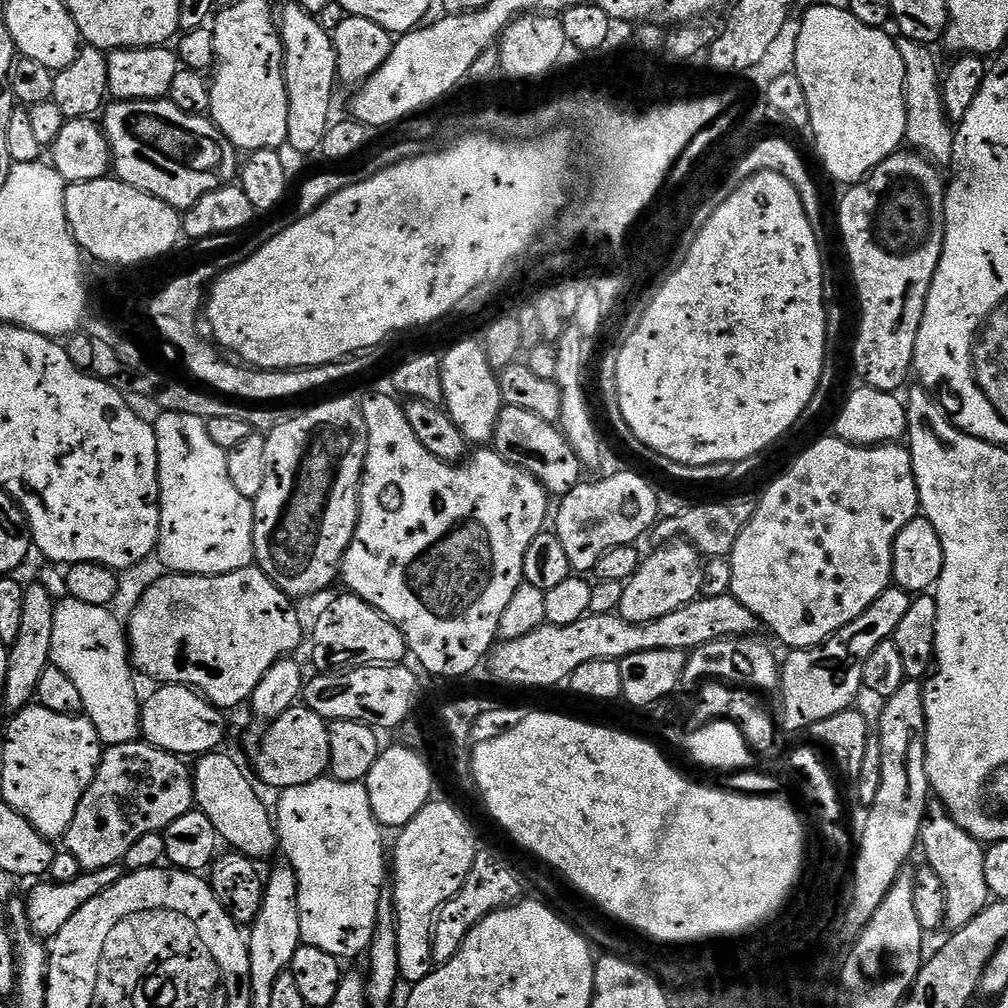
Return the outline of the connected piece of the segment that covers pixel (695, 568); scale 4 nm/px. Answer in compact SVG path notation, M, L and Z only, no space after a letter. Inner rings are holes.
M681 538L670 544L659 545L643 557L640 568L626 581L618 615L631 624L654 622L662 614L670 614L690 602L699 600L704 588L705 557L687 540Z

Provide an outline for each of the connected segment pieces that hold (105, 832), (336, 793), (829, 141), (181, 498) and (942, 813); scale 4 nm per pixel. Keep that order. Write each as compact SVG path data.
M147 742L113 744L103 749L94 782L90 782L86 794L82 794L82 802L78 802L78 810L74 810L74 822L70 822L70 826L66 829L62 837L63 847L77 859L80 869L86 872L93 872L94 870L102 870L111 864L120 864L123 861L126 850L130 850L130 846L134 846L134 842L138 842L138 838L143 838L145 834L150 834L151 832L163 833L164 829L170 826L170 822L174 822L174 818L182 818L182 814L193 811L196 803L196 795L192 789L189 765L187 768L184 764L187 763L181 757L175 756L172 752L168 752L164 748L156 748Z
M321 778L306 782L302 786L290 786L279 793L280 801L274 804L274 823L282 837L282 852L287 863L296 872L302 889L302 916L312 920L310 942L318 950L335 956L341 962L363 957L368 951L371 935L364 934L357 940L344 940L336 929L339 916L368 916L369 921L378 918L378 902L386 890L386 848L382 826L370 810L370 794L367 783L342 782L331 778Z
M816 4L808 13L801 15L799 20L801 22L801 34L797 38L794 71L796 77L802 82L802 90L806 90L806 102L812 119L810 136L816 139L816 152L820 155L825 170L838 183L844 184L843 186L851 186L859 180L863 180L869 172L874 171L886 158L890 158L894 153L901 151L902 145L905 143L907 102L904 100L904 79L906 78L906 68L903 65L902 55L898 52L895 39L892 36L888 37L889 33L885 29L871 28L862 22L858 22L858 18L854 18L854 14L848 11L847 7L835 8L832 4Z
M160 412L154 420L158 438L158 486L160 487L160 537L155 555L167 571L186 576L217 576L254 564L253 501L242 498L226 474L227 451L210 439L210 430L201 416Z
M929 799L928 808L922 818L920 827L919 847L924 847L923 859L932 867L934 874L942 878L944 891L943 923L955 930L966 926L982 909L990 903L990 893L986 886L986 862L984 861L985 845L975 840L954 818L944 809L941 800Z

